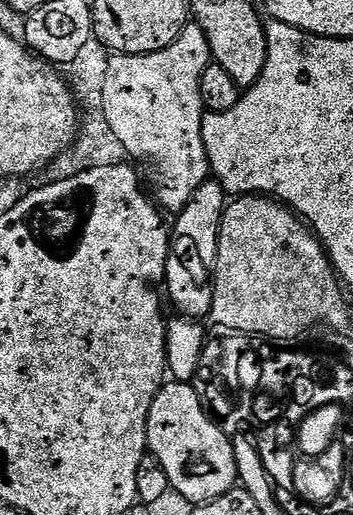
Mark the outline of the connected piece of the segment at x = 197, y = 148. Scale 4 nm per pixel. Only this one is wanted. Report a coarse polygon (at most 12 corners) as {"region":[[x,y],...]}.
{"region":[[203,28],[113,54],[102,96],[151,194],[179,212],[210,181]]}

